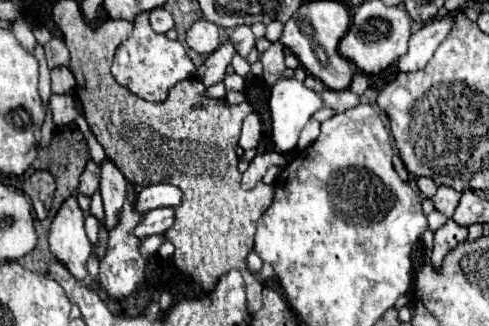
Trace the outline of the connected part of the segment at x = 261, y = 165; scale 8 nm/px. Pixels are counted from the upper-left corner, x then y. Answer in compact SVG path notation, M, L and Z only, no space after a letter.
M264 152L264 154L258 154L248 170L242 174L242 184L244 188L252 188L256 182L260 182L260 178L264 176L264 172L270 168L270 166L280 166L284 168L286 166L286 156L280 154L280 152Z

